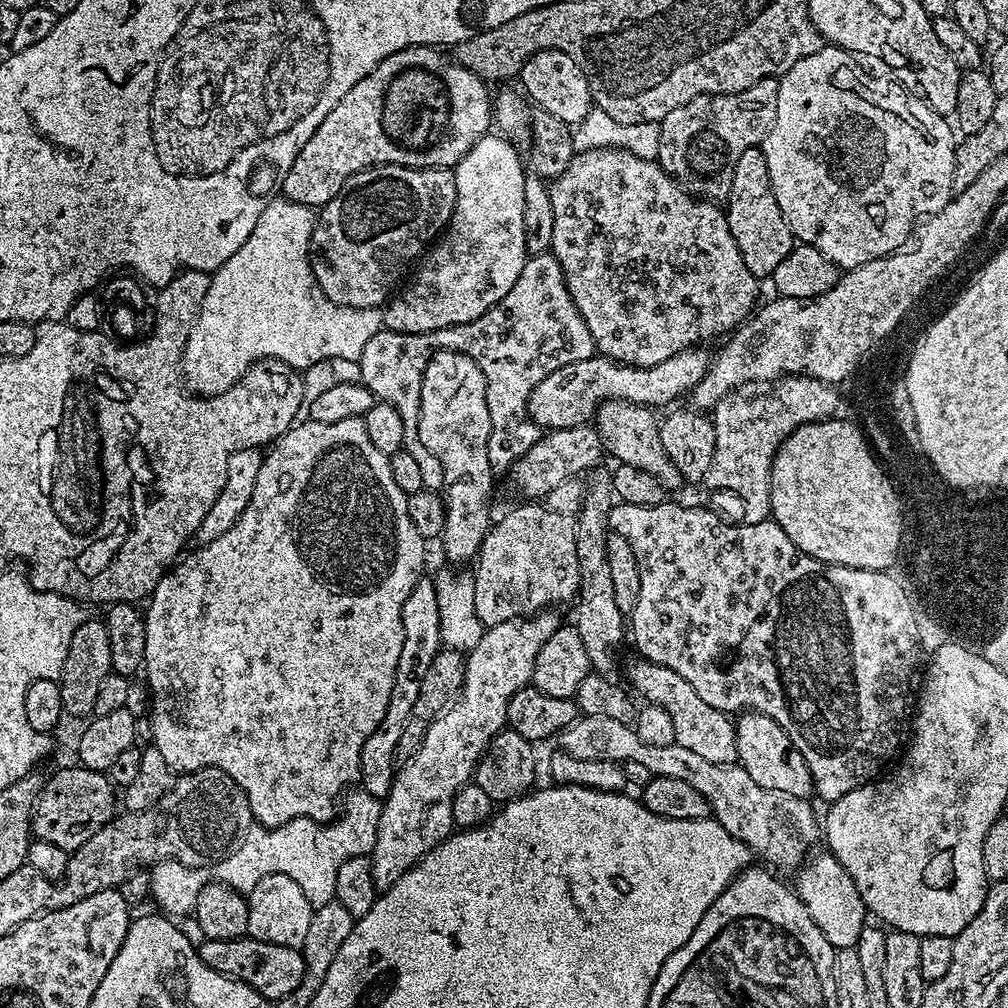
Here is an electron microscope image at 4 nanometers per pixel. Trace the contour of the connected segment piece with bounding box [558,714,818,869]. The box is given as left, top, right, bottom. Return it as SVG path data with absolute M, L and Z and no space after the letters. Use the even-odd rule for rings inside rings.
M580 714L574 722L570 722L570 726L558 733L559 740L559 751L565 756L583 760L629 760L646 766L652 776L682 778L690 782L690 786L704 796L715 820L759 859L761 856L765 865L773 864L768 865L773 869L795 869L805 859L808 843L818 836L818 816L812 813L808 800L758 786L758 782L754 782L739 763L711 764L678 744L646 746L646 742L638 738L635 727L623 720Z

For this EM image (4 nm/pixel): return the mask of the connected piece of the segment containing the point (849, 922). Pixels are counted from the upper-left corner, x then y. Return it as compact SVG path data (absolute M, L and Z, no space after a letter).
M821 850L817 856L809 855L799 869L800 877L794 883L794 891L800 901L808 908L810 918L826 934L826 942L832 944L833 949L853 947L858 934L866 925L866 909L846 870L840 861L834 859L831 852Z

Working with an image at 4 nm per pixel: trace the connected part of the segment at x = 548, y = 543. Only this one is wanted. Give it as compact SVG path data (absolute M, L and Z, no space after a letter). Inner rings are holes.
M524 502L521 508L512 508L500 521L493 523L489 527L488 533L484 535L484 541L480 543L480 551L475 557L474 565L474 610L480 621L485 624L485 626L491 626L494 624L501 624L507 620L518 620L522 616L535 616L537 612L547 609L549 606L560 606L563 600L571 601L576 595L578 590L579 580L578 580L578 563L577 563L577 553L575 550L574 538L575 538L575 526L573 524L572 516L563 516L548 510L544 507L543 503L540 502Z

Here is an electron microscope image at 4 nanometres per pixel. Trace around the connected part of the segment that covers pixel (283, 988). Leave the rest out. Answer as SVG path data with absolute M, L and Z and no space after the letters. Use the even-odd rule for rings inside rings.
M239 936L229 940L201 939L198 951L202 962L218 974L226 974L235 980L246 982L273 1002L293 992L304 977L304 954L301 949L290 946L274 946L270 942L253 940L251 936Z

